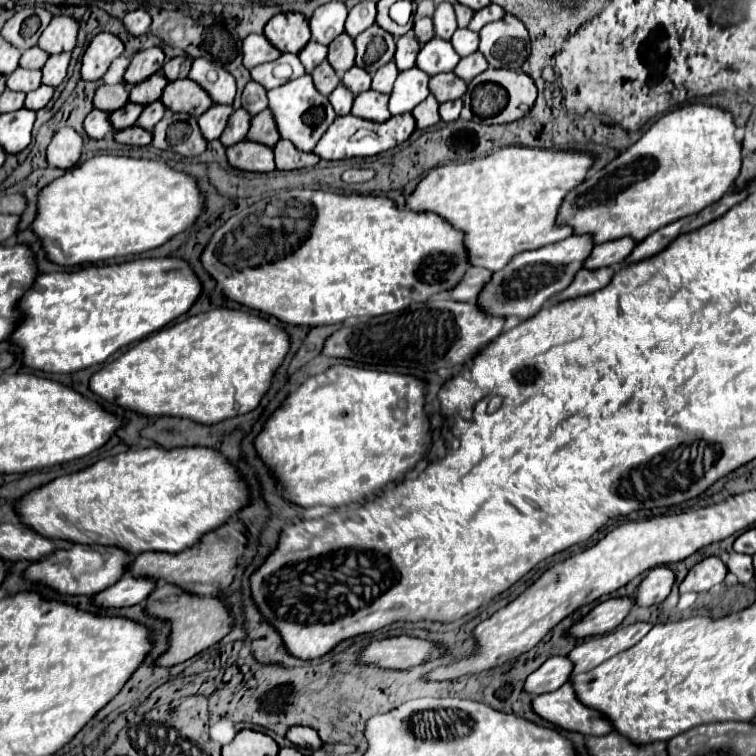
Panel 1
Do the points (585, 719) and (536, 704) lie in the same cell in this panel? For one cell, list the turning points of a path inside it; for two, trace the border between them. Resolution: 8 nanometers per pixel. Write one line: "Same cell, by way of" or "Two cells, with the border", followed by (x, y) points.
Same cell, by way of (573, 721)

